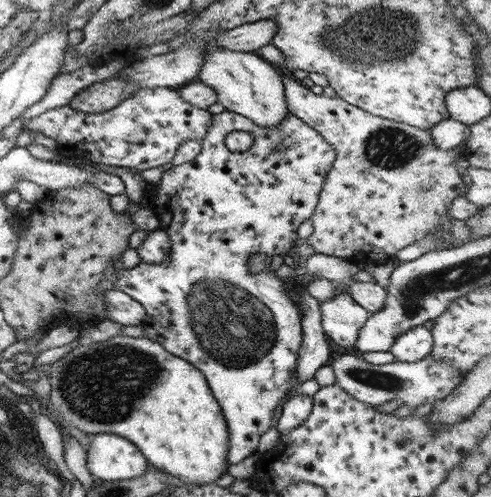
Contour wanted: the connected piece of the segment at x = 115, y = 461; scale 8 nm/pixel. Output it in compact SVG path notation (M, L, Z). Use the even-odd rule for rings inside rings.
M94 434L85 454L85 467L97 481L134 479L149 465L132 442L116 434Z

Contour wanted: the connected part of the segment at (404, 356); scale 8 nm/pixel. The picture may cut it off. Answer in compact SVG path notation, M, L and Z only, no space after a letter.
M415 326L399 334L390 347L390 353L397 361L415 362L425 358L432 350L431 331L421 326Z

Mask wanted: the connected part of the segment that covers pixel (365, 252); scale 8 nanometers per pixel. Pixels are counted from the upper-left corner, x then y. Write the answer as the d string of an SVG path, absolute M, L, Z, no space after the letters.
M284 71L279 72L281 77L281 82L283 83L283 92L285 95L285 105L287 105L287 110L293 116L299 118L303 121L309 128L312 128L321 135L335 150L335 158L329 172L326 172L325 181L321 185L321 190L317 193L317 203L315 203L314 213L310 217L311 222L313 222L313 232L304 242L307 246L313 248L313 252L319 252L319 254L327 254L327 256L337 256L337 258L345 258L347 260L352 260L359 264L372 263L373 265L382 265L388 261L393 261L395 252L401 250L401 248L413 244L415 241L423 239L426 235L433 232L434 228L440 224L445 218L450 204L453 200L456 200L462 195L462 191L465 189L466 180L462 171L455 167L455 162L457 162L457 156L462 153L457 150L457 148L445 150L437 148L433 145L431 141L431 135L429 131L421 130L413 126L402 122L393 122L392 120L387 120L381 117L373 116L355 105L350 105L349 103L341 100L337 97L327 97L326 95L313 94L310 89L301 86L301 83L297 79L293 79L288 73Z

